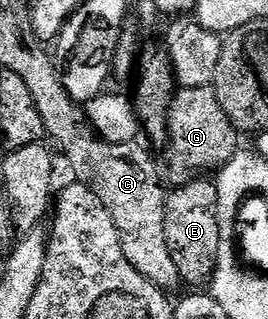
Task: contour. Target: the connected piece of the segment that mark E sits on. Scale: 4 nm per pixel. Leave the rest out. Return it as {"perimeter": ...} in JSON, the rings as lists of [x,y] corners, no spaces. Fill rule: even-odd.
{"perimeter":[[[212,179],[193,180],[168,193],[165,201],[167,250],[171,250],[171,262],[175,262],[175,270],[179,270],[186,285],[208,285],[215,274],[220,242],[217,211],[217,186]]]}

